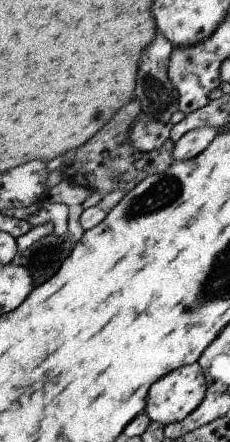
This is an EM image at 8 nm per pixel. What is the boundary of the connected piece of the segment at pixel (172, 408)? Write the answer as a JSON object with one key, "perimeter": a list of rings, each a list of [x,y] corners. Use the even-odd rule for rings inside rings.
{"perimeter":[[[195,362],[180,366],[159,377],[148,388],[144,413],[150,421],[161,423],[163,426],[183,420],[203,400],[206,380],[200,366]]]}

